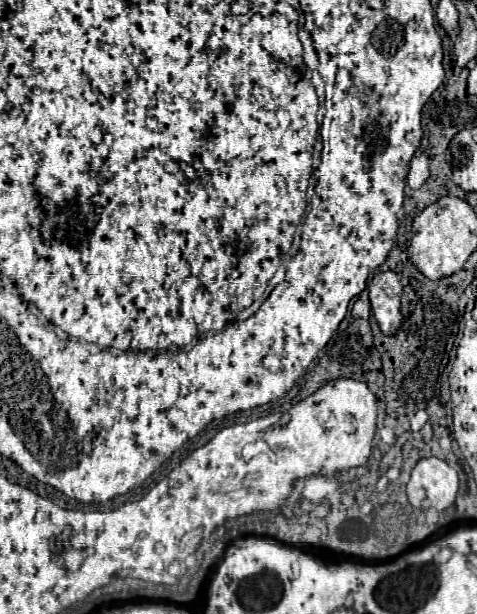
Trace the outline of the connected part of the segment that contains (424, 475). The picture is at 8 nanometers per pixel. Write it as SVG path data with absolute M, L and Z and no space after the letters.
M422 458L406 486L408 500L414 508L450 508L458 494L458 472L440 458Z

